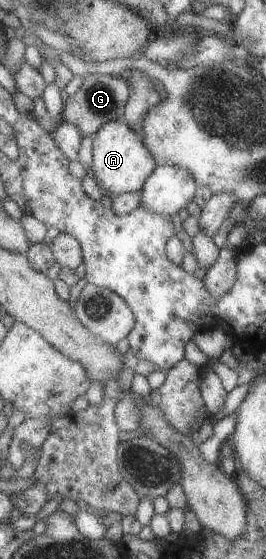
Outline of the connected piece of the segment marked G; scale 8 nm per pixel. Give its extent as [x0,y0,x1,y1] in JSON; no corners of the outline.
[61,73,128,137]

